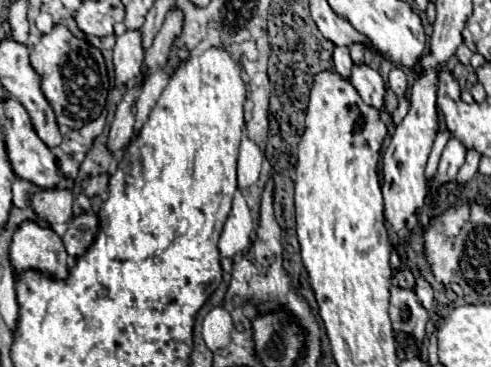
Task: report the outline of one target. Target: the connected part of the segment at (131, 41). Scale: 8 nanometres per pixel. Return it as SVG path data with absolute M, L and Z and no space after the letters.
M125 30L117 36L117 44L113 50L113 64L117 74L117 84L133 82L143 68L145 50L141 46L141 30Z

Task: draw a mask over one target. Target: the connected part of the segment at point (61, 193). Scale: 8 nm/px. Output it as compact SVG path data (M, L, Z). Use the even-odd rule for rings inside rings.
M41 188L33 194L29 204L35 214L49 224L67 222L73 218L73 192L69 188Z

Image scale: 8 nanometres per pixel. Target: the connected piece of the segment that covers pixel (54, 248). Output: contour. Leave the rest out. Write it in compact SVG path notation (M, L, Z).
M25 220L17 226L9 254L15 272L33 268L53 274L55 278L67 278L69 274L69 254L59 234L33 220Z

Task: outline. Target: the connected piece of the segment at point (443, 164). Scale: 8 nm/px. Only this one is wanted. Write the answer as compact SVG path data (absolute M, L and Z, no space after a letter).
M455 136L449 138L449 142L447 142L447 146L443 150L441 162L439 162L437 176L435 176L437 186L443 184L443 182L449 182L449 180L455 180L461 164L465 162L465 154L467 154L467 148Z

